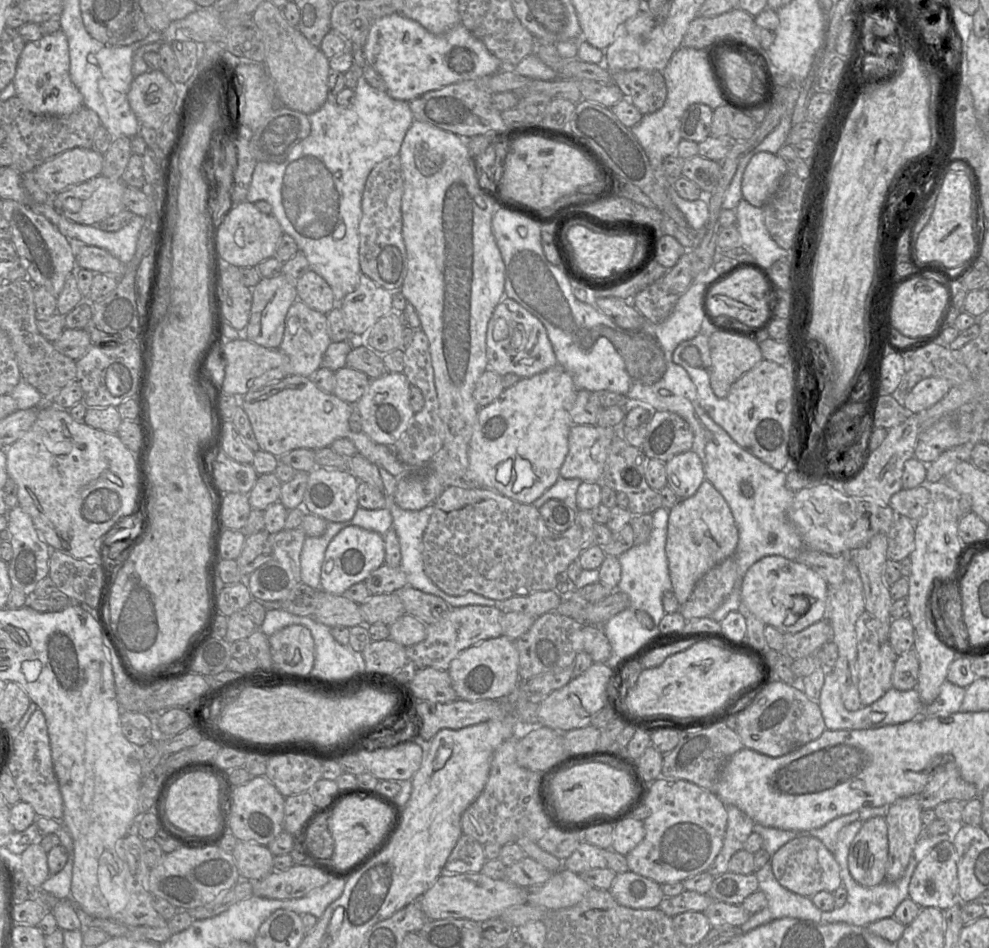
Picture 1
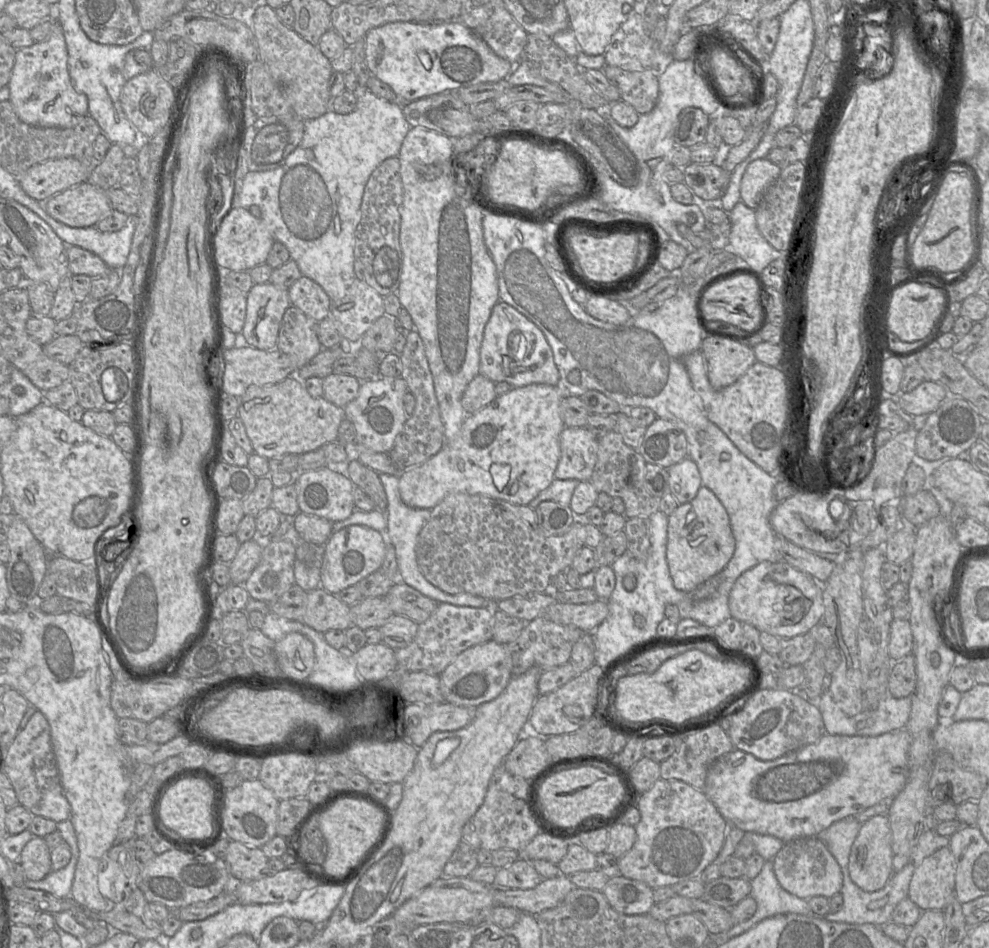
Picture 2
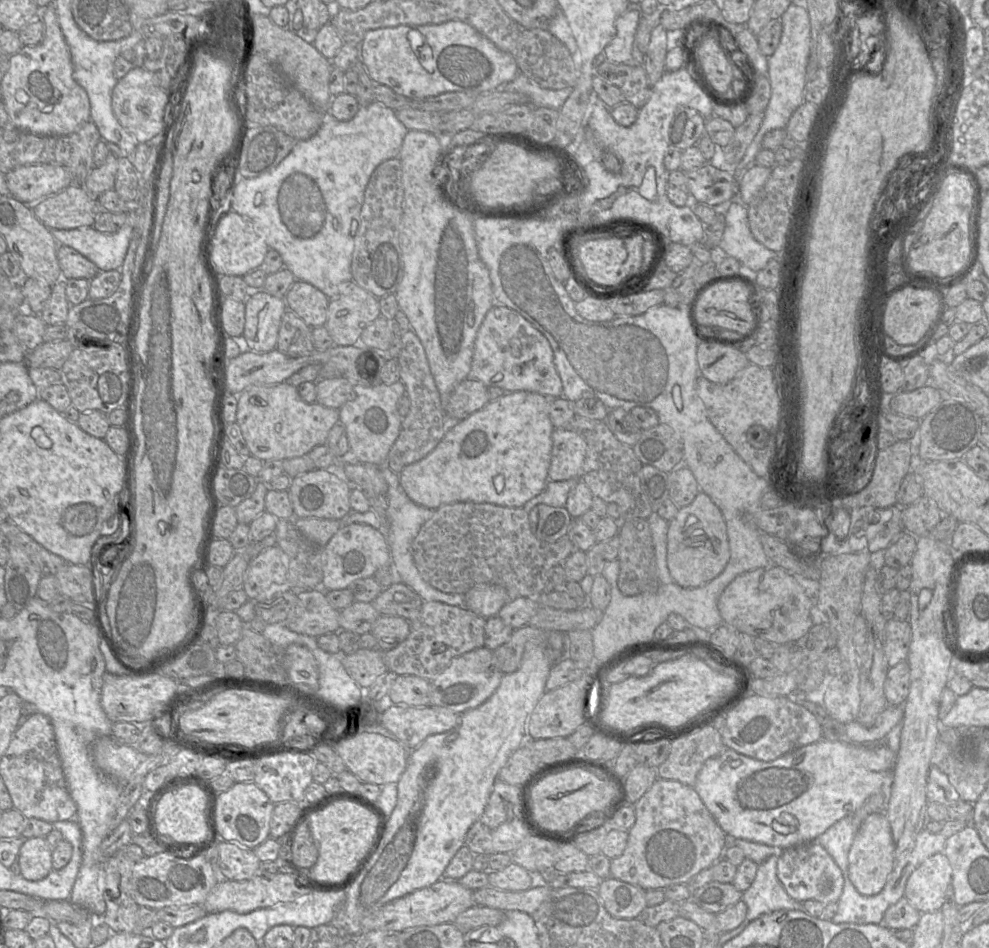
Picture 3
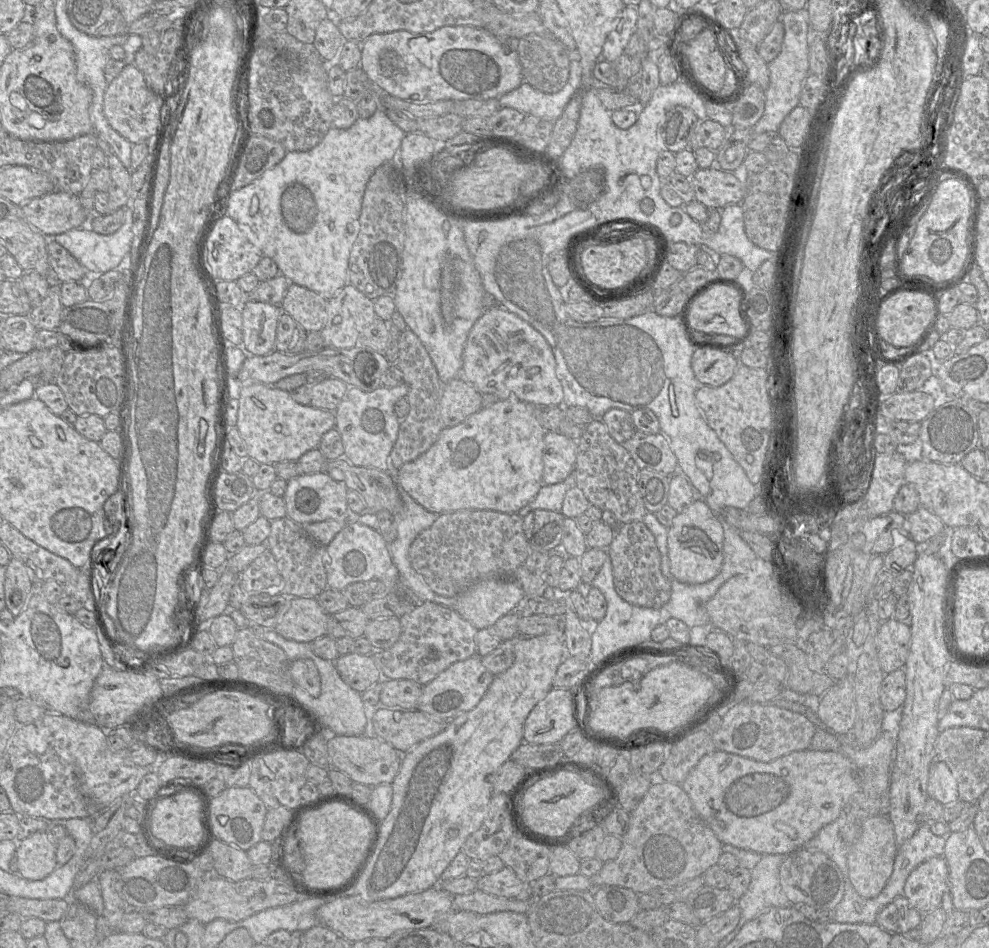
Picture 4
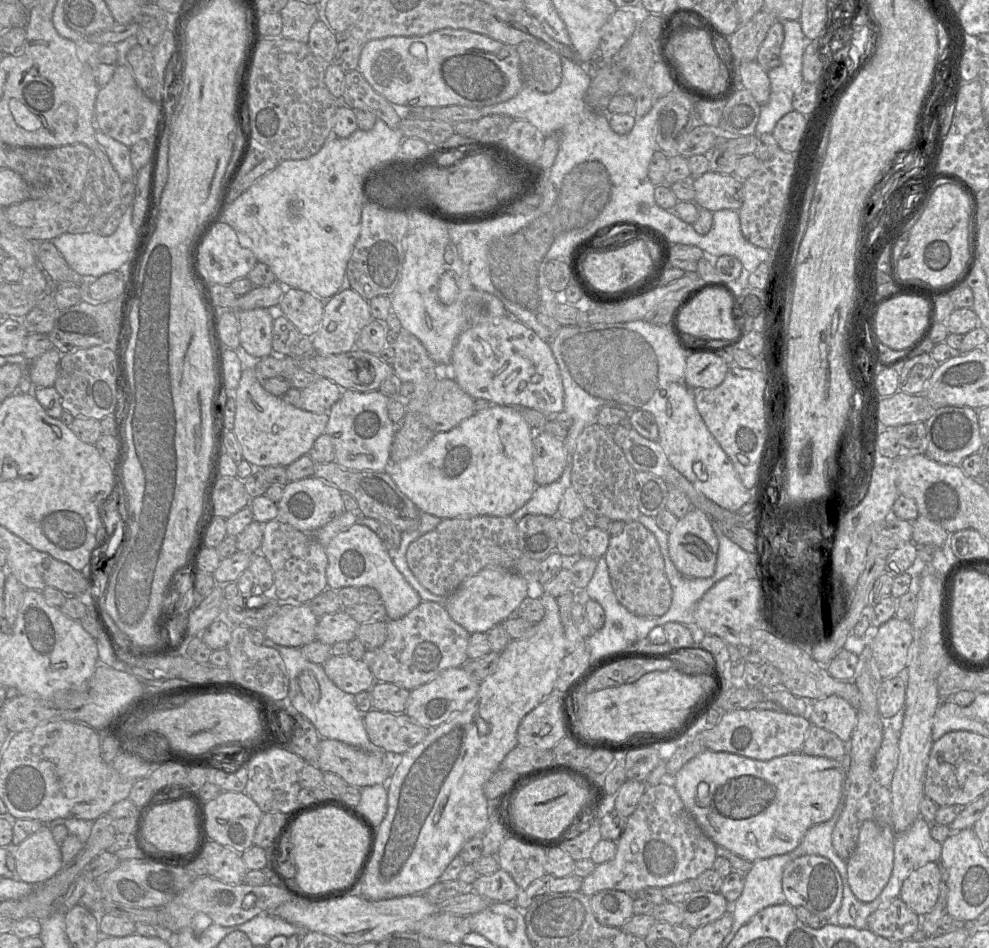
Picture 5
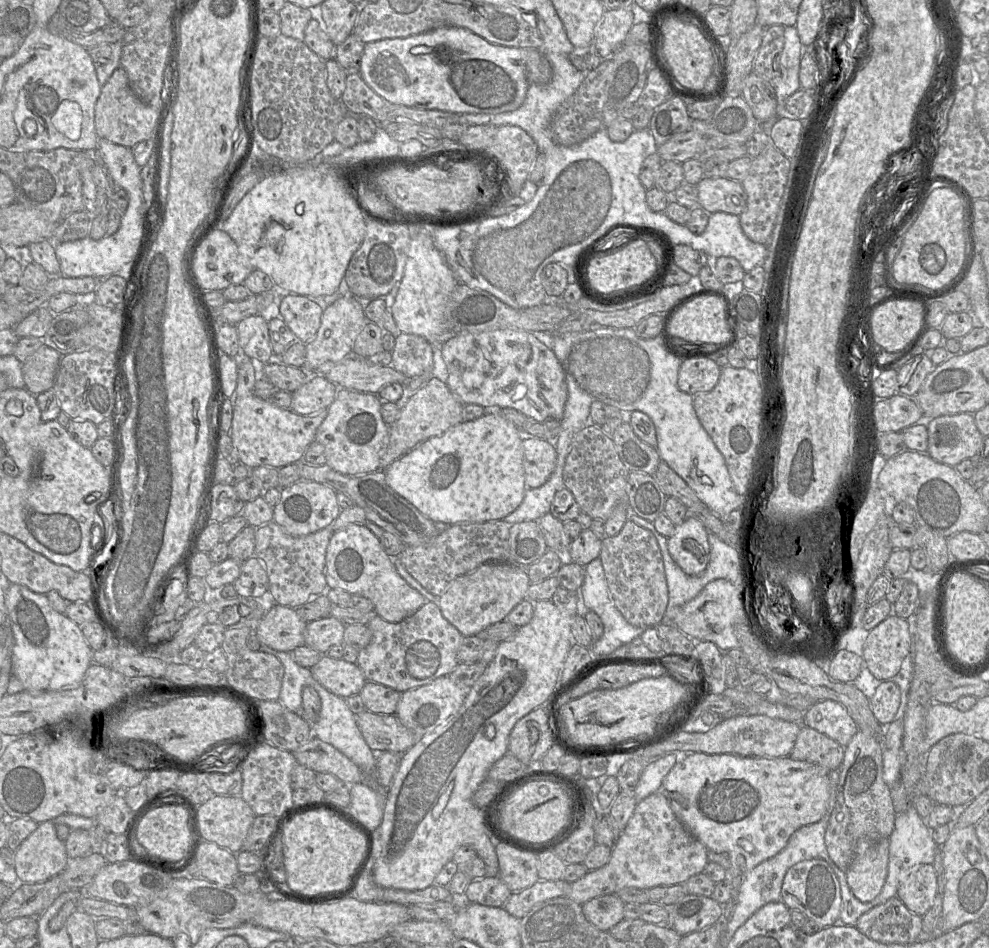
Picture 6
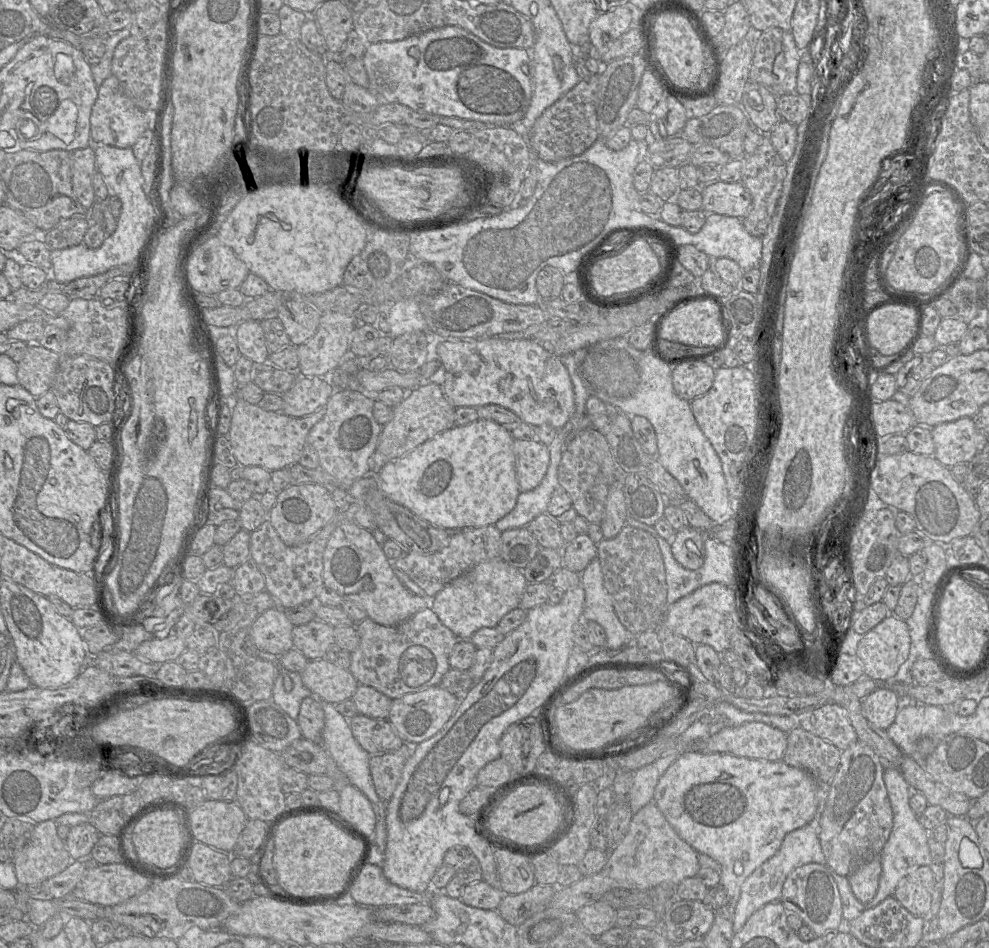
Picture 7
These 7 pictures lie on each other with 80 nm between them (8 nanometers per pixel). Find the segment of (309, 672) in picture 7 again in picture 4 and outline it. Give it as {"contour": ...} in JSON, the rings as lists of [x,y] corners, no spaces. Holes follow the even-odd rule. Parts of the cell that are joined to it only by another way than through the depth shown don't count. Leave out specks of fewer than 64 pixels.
{"contour":[[[339,655],[334,664],[343,681],[360,693],[383,679],[371,655]]]}

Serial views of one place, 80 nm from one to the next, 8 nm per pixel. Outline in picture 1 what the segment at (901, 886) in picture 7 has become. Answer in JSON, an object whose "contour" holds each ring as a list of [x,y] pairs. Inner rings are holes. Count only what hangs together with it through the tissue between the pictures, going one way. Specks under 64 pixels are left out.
{"contour":[[[952,839],[935,845],[918,863],[909,884],[909,898],[921,908],[947,910],[959,901],[958,853]]]}

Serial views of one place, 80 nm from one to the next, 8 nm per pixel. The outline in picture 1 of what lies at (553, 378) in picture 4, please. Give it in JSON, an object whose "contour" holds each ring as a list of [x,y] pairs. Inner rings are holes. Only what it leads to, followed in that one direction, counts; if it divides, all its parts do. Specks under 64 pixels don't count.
{"contour":[[[506,296],[496,306],[486,334],[487,369],[502,377],[513,373],[521,378],[550,369],[557,360],[544,325],[524,307]]]}

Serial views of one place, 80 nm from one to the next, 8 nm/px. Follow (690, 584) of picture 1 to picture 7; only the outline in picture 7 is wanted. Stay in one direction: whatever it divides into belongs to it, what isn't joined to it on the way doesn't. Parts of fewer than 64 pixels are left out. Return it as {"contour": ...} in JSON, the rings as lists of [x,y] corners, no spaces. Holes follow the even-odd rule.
{"contour":[[[690,526],[676,532],[670,545],[675,560],[685,569],[697,570],[705,560],[703,533]]]}

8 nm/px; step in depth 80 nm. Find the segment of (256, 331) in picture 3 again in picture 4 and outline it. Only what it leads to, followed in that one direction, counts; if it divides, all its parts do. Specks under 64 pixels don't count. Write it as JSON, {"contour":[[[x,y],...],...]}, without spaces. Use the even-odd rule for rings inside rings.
{"contour":[[[246,301],[241,306],[243,343],[253,355],[264,356],[275,351],[280,305]]]}

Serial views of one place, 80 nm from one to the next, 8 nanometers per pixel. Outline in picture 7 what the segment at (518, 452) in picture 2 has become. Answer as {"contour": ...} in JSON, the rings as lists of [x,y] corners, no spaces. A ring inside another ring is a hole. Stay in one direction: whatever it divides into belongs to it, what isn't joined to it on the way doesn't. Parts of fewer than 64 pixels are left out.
{"contour":[[[479,418],[467,425],[445,430],[390,461],[380,470],[377,478],[382,491],[392,501],[405,506],[437,527],[464,529],[494,525],[513,510],[520,494],[513,443],[514,438],[503,425]]]}

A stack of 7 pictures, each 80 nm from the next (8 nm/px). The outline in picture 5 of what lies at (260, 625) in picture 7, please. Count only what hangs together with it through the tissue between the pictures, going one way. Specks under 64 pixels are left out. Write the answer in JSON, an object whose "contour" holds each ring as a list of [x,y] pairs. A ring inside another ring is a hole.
{"contour":[[[284,604],[280,606],[263,628],[265,637],[278,645],[302,647],[316,640],[317,617],[309,605]]]}

